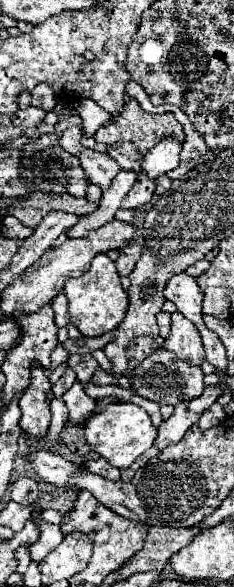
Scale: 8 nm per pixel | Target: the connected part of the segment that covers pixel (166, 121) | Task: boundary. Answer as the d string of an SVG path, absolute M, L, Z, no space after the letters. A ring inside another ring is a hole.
M131 99L125 103L125 109L117 117L111 117L97 129L95 141L105 145L131 141L137 151L145 155L167 135L175 135L175 139L179 139L181 143L185 141L183 127L175 119L175 115L169 111L161 115L151 115L143 111L137 101Z

